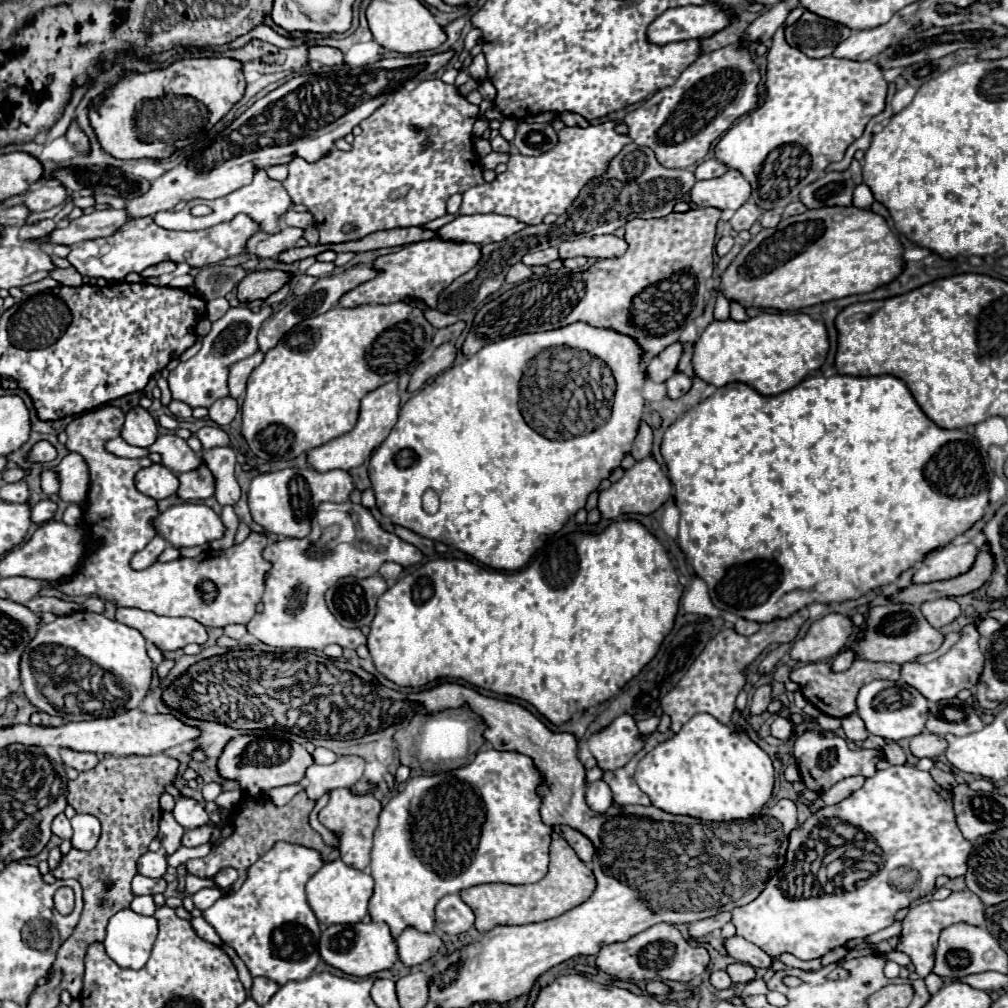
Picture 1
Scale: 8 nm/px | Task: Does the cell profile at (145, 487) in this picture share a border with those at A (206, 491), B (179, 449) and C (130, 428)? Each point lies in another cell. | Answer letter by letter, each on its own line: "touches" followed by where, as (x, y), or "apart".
A: touches (178, 482)
B: touches (169, 468)
C: apart

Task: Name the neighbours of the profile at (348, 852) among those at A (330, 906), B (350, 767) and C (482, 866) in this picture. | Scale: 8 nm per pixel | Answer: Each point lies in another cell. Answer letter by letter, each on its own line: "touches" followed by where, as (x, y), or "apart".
A: touches (352, 866)
B: touches (341, 788)
C: touches (372, 839)

